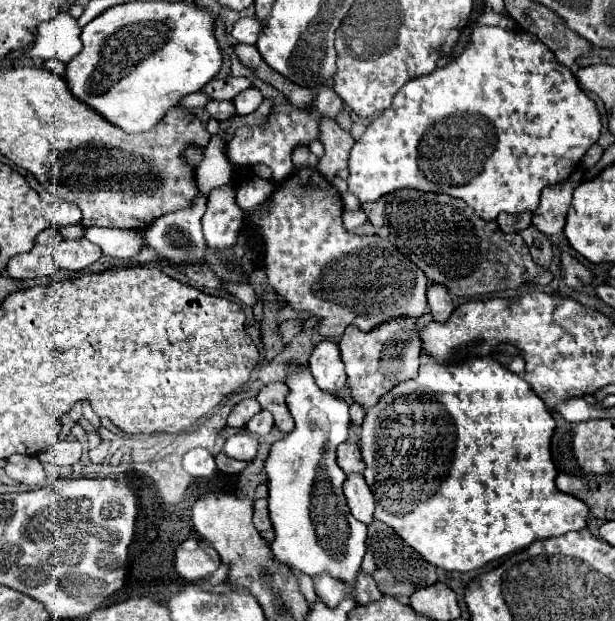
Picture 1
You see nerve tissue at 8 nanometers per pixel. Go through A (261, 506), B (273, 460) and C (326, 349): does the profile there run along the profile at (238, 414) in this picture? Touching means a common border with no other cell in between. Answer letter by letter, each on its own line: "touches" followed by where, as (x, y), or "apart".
A: apart
B: apart
C: apart

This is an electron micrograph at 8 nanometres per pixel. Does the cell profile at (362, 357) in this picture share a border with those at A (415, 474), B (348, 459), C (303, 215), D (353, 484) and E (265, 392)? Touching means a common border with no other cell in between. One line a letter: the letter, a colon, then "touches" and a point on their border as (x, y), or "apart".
A: touches (394, 385)
B: apart
C: touches (377, 324)
D: apart
E: apart

